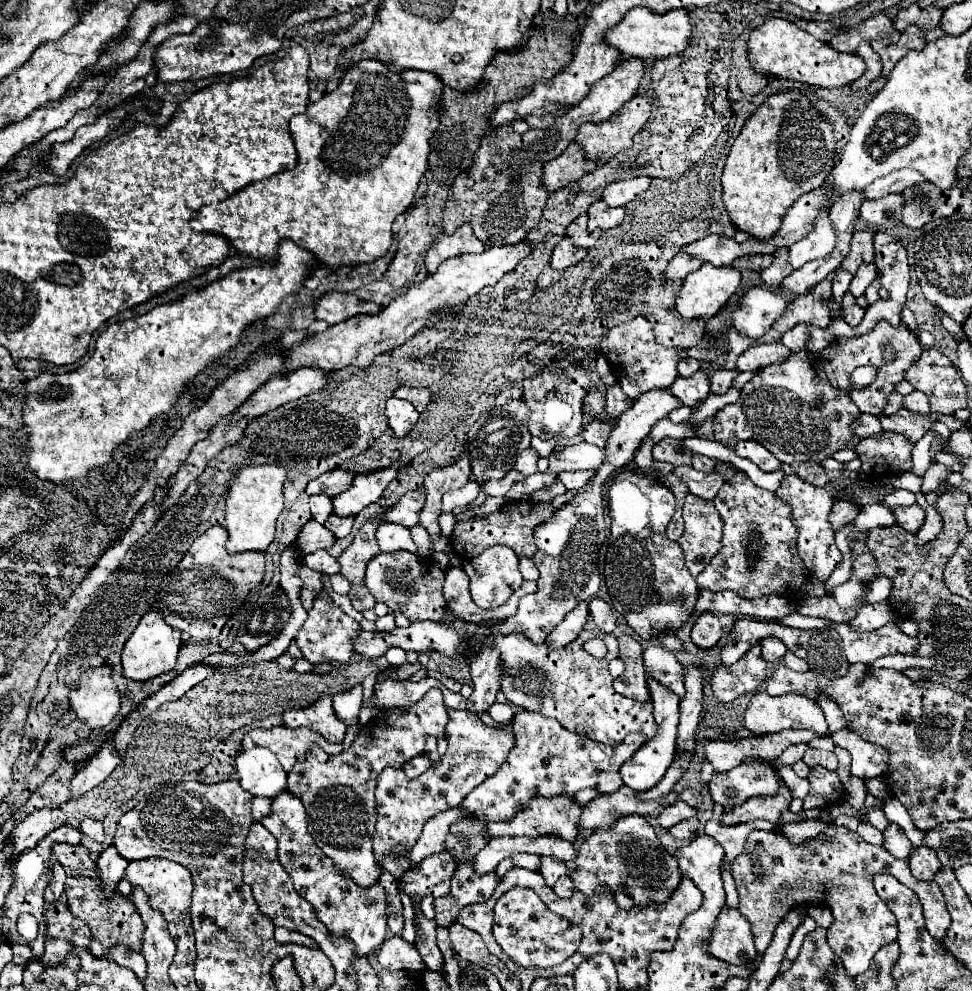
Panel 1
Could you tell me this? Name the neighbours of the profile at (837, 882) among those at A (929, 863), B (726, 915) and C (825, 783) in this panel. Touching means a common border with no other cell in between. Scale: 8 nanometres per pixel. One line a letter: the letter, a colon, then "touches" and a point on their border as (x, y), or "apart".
A: touches (915, 876)
B: touches (750, 930)
C: apart

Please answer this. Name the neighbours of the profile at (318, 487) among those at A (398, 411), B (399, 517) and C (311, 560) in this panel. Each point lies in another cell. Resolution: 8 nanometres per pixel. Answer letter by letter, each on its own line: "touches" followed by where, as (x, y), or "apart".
A: apart
B: apart
C: apart

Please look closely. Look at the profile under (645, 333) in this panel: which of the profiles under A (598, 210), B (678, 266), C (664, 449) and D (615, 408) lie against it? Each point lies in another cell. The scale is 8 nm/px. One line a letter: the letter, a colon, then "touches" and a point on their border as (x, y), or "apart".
A: apart
B: apart
C: apart
D: touches (624, 392)

